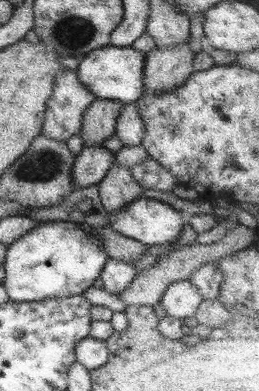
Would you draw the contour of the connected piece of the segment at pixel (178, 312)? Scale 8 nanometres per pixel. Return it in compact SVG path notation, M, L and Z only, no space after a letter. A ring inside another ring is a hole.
M190 279L179 280L172 283L163 296L160 304L167 315L184 320L194 317L195 311L203 303L204 297Z

